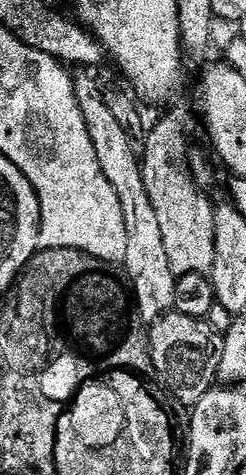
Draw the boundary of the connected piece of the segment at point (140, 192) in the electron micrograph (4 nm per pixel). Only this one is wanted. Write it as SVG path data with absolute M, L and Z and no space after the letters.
M88 69L75 72L78 109L82 109L86 131L90 133L90 145L94 145L98 164L101 165L106 179L114 187L118 201L121 202L126 225L126 255L122 267L128 270L126 279L130 284L130 294L134 300L136 313L145 324L151 325L173 310L177 277L170 269L170 259L166 257L162 228L158 225L158 212L155 211L154 204L150 202L150 197L146 193L144 169L137 144L122 129L121 122L113 116L112 110L104 100L102 86L100 87L99 81L92 75L95 74Z

